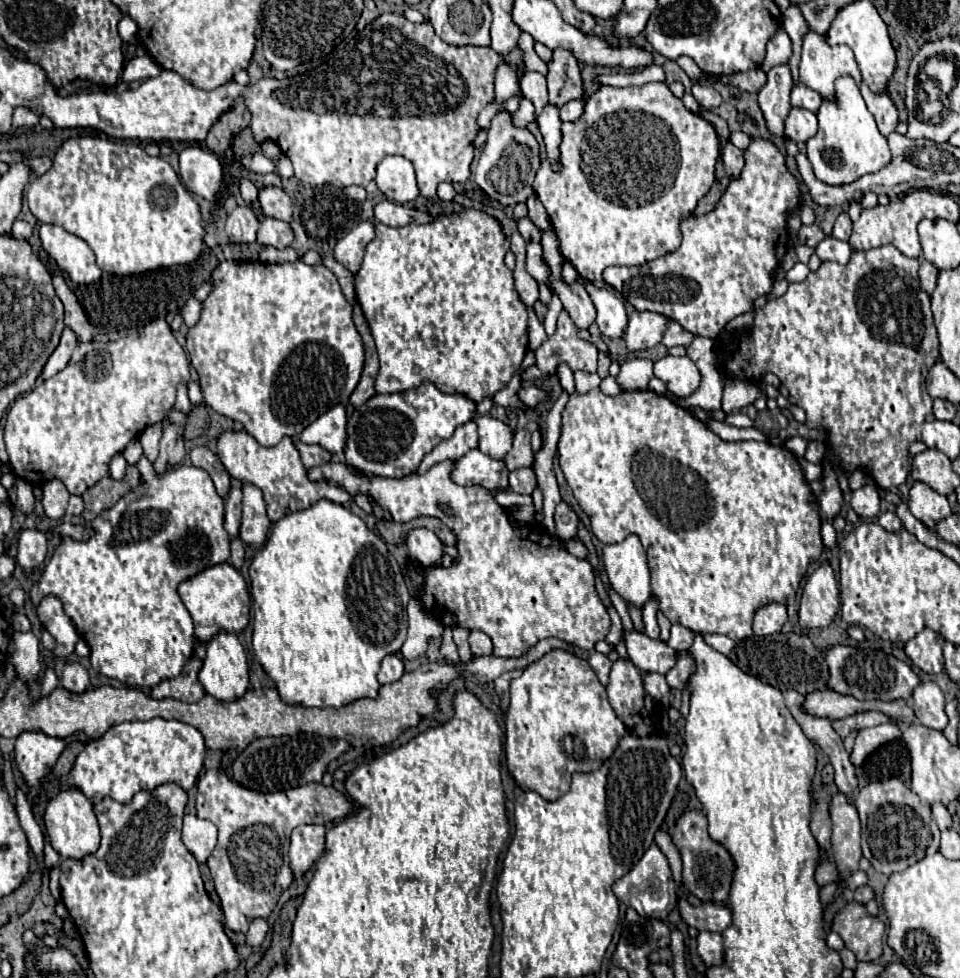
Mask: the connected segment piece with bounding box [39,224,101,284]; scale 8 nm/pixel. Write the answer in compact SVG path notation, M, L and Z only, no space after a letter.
M41 224L39 234L45 252L55 258L59 268L69 274L75 284L93 284L101 278L101 270L95 262L93 250L75 234L69 234L61 226Z

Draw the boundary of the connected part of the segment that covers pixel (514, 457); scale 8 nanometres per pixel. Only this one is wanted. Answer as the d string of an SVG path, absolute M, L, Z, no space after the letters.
M517 430L513 448L505 456L505 464L511 472L517 468L533 466L533 450L531 450L531 432L529 430Z

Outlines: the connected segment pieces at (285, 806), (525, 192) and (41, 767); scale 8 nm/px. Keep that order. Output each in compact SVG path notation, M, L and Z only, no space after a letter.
M221 770L205 772L197 782L197 816L211 820L219 830L219 840L213 854L207 860L207 866L215 880L215 891L221 900L225 924L235 932L247 932L251 920L267 918L271 914L281 892L293 882L293 872L289 866L289 836L295 826L329 824L345 816L351 816L355 812L357 806L343 792L339 792L333 786L323 786L321 782L305 784L277 794L259 794L239 786Z
M501 110L491 120L489 138L481 152L475 170L475 180L479 188L487 192L491 198L499 200L505 206L515 206L519 202L525 202L533 194L533 180L535 172L539 170L539 162L539 144L535 136L527 128L517 128L513 124L513 114Z
M39 730L21 732L15 742L15 762L29 784L29 798L35 800L43 794L43 778L51 772L65 742L61 738L47 736Z

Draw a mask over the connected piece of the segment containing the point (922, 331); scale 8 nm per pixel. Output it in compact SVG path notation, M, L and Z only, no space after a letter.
M891 244L881 246L881 248L873 248L873 250L867 250L867 252L853 252L849 264L845 264L845 266L841 266L837 262L823 262L817 272L811 272L807 276L805 282L789 284L787 292L781 298L775 298L775 300L767 302L763 308L759 308L757 314L755 314L753 326L747 332L743 332L731 346L727 346L731 352L727 352L725 354L727 358L723 358L723 360L725 360L725 370L727 370L729 376L759 382L765 372L773 372L781 380L781 384L787 386L789 396L795 400L795 404L805 410L805 414L807 414L805 424L809 428L823 430L827 434L827 446L839 458L839 466L833 466L831 460L821 462L821 466L823 466L823 478L821 478L823 492L817 500L819 500L819 514L821 514L823 520L831 522L833 516L839 514L839 510L841 510L843 496L841 496L841 488L839 488L839 482L837 482L837 476L839 476L837 468L843 468L847 476L851 472L855 472L855 468L867 468L867 472L871 472L871 476L879 484L879 488L883 488L883 490L897 488L907 480L907 474L909 474L909 444L921 440L919 428L923 426L923 422L933 420L933 412L931 412L933 400L927 394L927 390L923 388L923 378L925 378L925 370L929 370L939 358L939 338L937 338L937 330L935 330L933 316L931 316L931 298L919 286L919 274L917 272L919 272L919 260L903 256Z

